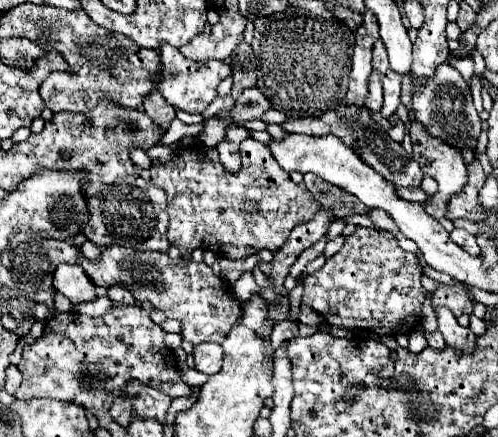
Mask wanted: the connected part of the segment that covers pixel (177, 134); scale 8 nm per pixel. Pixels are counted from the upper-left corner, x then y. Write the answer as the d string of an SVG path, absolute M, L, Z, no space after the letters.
M175 118L171 122L170 127L167 129L162 139L156 145L169 146L183 137L197 137L203 131L204 125L205 122L202 122L201 124L188 125Z

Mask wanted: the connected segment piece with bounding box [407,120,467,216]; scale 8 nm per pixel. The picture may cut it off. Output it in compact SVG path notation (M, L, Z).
M409 120L407 122L407 130L409 130L409 136L411 136L411 142L413 142L413 158L419 162L421 170L425 174L429 174L431 178L437 180L439 184L439 190L425 202L425 210L431 214L431 216L437 216L437 214L445 214L445 208L449 204L449 196L453 196L455 192L459 192L461 188L465 188L467 184L467 168L465 168L465 162L463 162L463 156L459 150L451 148L449 144L445 144L443 140L437 140L433 136L427 134L427 130L417 124L417 120Z

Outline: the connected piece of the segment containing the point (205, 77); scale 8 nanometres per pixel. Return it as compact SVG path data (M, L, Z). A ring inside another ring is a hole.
M161 44L157 52L161 56L161 70L163 70L163 80L159 82L157 90L171 106L189 114L201 114L217 98L217 86L221 84L221 80L231 76L231 66L221 60L193 62L189 58L183 58L183 54L169 44Z

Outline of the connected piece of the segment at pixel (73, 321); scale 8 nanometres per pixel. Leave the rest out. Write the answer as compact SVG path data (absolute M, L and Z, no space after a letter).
M115 304L101 318L79 312L57 312L47 320L43 336L33 344L23 346L19 364L23 382L17 388L15 398L55 398L75 402L103 420L131 380L141 380L159 392L169 392L173 398L189 396L191 386L181 382L177 360L163 338L163 328L139 306Z

